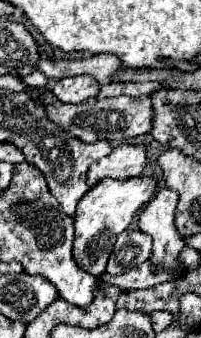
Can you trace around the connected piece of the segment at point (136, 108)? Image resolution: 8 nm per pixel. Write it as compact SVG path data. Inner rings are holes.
M44 90L44 108L48 112L48 118L56 122L60 128L68 130L72 136L84 142L110 140L114 142L114 146L124 142L126 138L150 132L152 118L154 118L152 98L148 94L140 98L132 98L132 96L118 96L118 98L104 98L104 100L90 98L82 104L62 104L52 92Z

